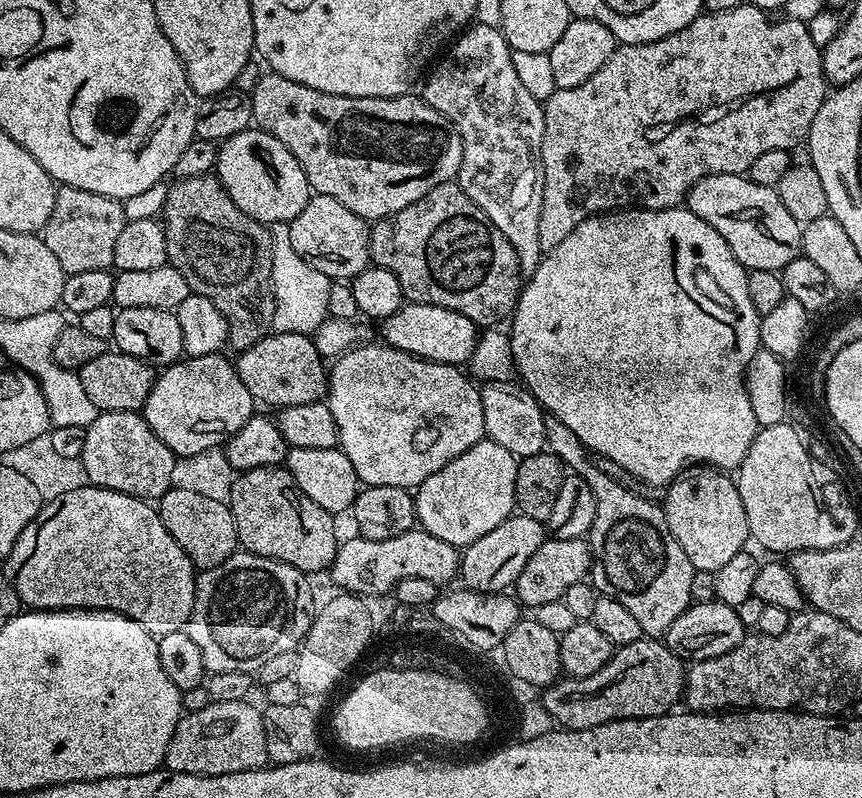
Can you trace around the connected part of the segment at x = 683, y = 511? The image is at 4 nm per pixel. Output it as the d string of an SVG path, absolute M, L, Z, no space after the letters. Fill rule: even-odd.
M704 470L701 476L681 475L667 485L662 507L670 526L670 534L686 550L697 572L716 573L734 558L734 554L745 551L749 543L746 506L742 506L742 494L738 494L735 479L720 470Z

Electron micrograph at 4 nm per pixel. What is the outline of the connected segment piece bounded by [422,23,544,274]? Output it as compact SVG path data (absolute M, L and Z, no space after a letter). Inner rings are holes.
M495 23L475 24L465 27L451 41L447 51L431 65L430 71L422 80L422 98L427 104L434 106L434 110L441 112L462 138L462 166L456 175L460 189L464 191L466 198L480 207L482 214L486 214L490 222L494 222L494 226L498 226L498 230L502 230L510 246L514 246L521 273L531 274L539 266L542 255L538 242L538 218L542 214L544 189L544 106L534 98L534 94L529 94L522 87L522 82L514 71L513 50L499 27Z

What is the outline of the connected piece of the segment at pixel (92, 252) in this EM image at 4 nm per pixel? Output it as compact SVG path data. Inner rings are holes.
M69 184L59 185L54 198L54 210L50 210L50 218L42 229L42 239L54 258L58 258L58 266L66 274L78 274L81 270L102 270L112 268L114 246L118 243L118 234L122 234L122 226L126 222L124 216L125 205L119 200L110 198L106 194L94 194L90 190L78 190L78 186Z

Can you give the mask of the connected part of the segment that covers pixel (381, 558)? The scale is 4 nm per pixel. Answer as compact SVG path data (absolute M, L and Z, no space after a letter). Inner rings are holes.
M414 526L408 532L398 534L394 538L381 540L367 540L366 537L356 534L353 540L348 540L336 549L336 557L330 565L332 580L337 584L337 589L348 594L355 594L361 598L368 596L384 596L391 593L406 578L426 578L426 582L434 582L444 586L447 580L455 581L460 571L460 552L450 542L442 542L442 538L434 538L434 534L425 532L423 528Z

